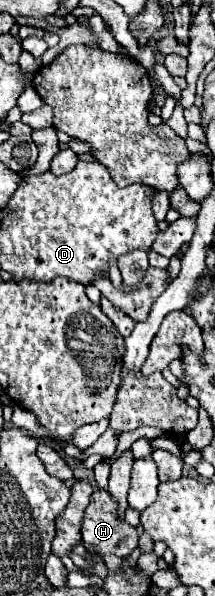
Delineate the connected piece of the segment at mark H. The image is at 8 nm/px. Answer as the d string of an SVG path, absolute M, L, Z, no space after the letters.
M94 490L80 532L88 552L126 558L138 546L136 528L118 516L116 500L108 490Z

